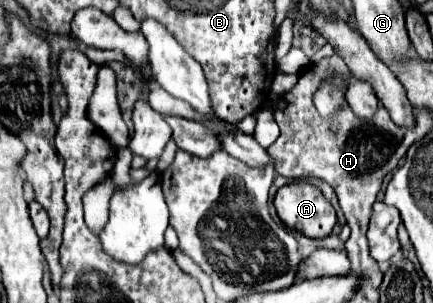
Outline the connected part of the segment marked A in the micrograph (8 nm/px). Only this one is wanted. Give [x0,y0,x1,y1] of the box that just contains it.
[273,180,337,238]

